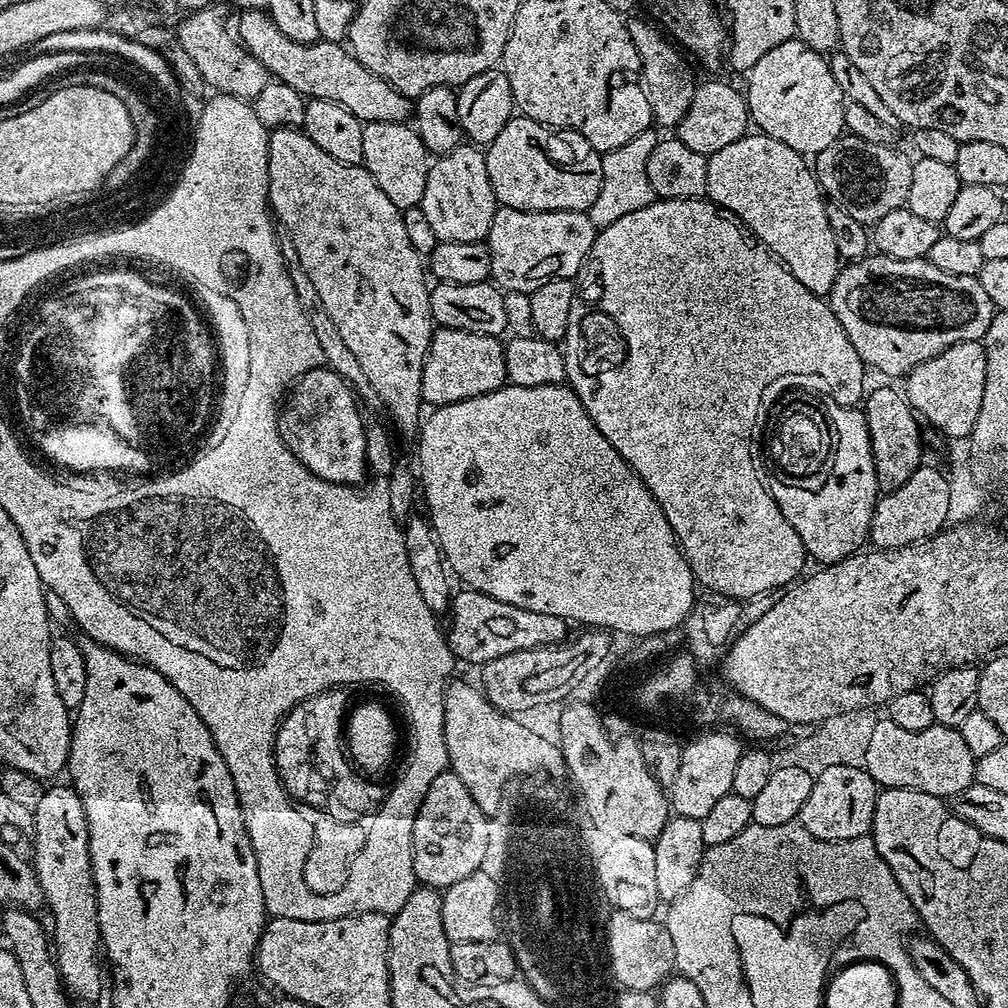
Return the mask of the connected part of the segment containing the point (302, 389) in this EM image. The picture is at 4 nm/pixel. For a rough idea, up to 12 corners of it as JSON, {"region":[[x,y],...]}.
{"region":[[333,368],[291,385],[276,425],[328,483],[370,472],[366,420]]}

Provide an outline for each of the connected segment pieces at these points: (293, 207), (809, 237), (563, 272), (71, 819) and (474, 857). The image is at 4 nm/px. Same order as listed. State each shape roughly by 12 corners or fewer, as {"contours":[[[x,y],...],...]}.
{"contours":[[[299,127],[268,137],[268,202],[402,435],[434,324],[368,276],[426,268],[364,167]],[[763,134],[708,157],[707,199],[806,290],[842,269],[809,161]],[[497,207],[490,280],[536,292],[579,277],[587,212]],[[45,787],[30,863],[77,1005],[104,988],[82,798]],[[451,770],[414,818],[417,885],[483,869],[487,828]]]}

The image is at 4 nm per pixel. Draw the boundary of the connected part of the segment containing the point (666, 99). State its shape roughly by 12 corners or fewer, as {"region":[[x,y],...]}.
{"region":[[647,19],[627,21],[655,123],[674,128],[696,80]]}

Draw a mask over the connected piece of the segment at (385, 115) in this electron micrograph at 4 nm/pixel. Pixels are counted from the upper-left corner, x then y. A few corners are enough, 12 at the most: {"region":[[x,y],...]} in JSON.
{"region":[[264,10],[238,39],[277,81],[361,122],[402,124],[413,101],[343,43],[294,42]]}

